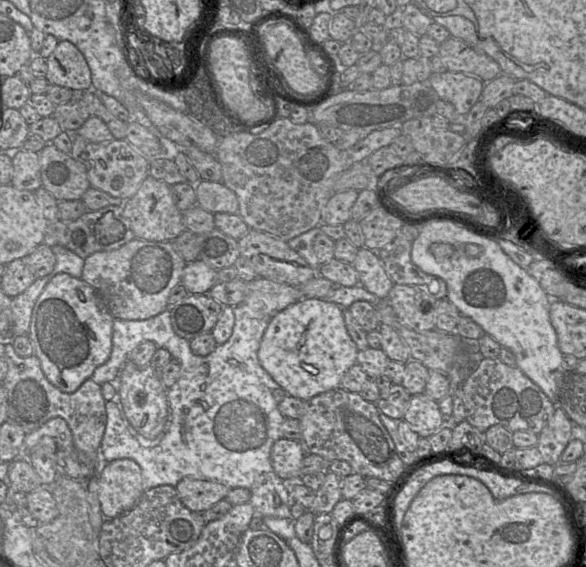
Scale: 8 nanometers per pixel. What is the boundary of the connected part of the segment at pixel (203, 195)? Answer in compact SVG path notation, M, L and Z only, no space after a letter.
M199 180L195 184L196 204L202 209L215 213L238 213L236 194L222 182Z

